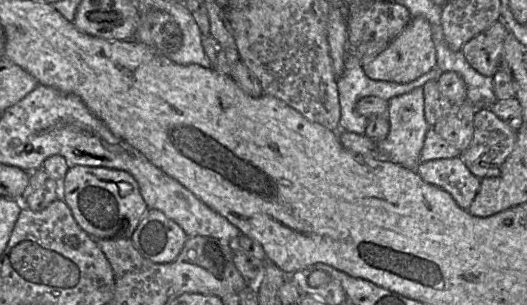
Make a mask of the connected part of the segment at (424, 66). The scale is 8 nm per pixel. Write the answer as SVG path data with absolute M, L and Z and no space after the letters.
M425 17L412 18L404 30L375 58L363 64L365 74L373 80L409 83L437 67L431 25Z

